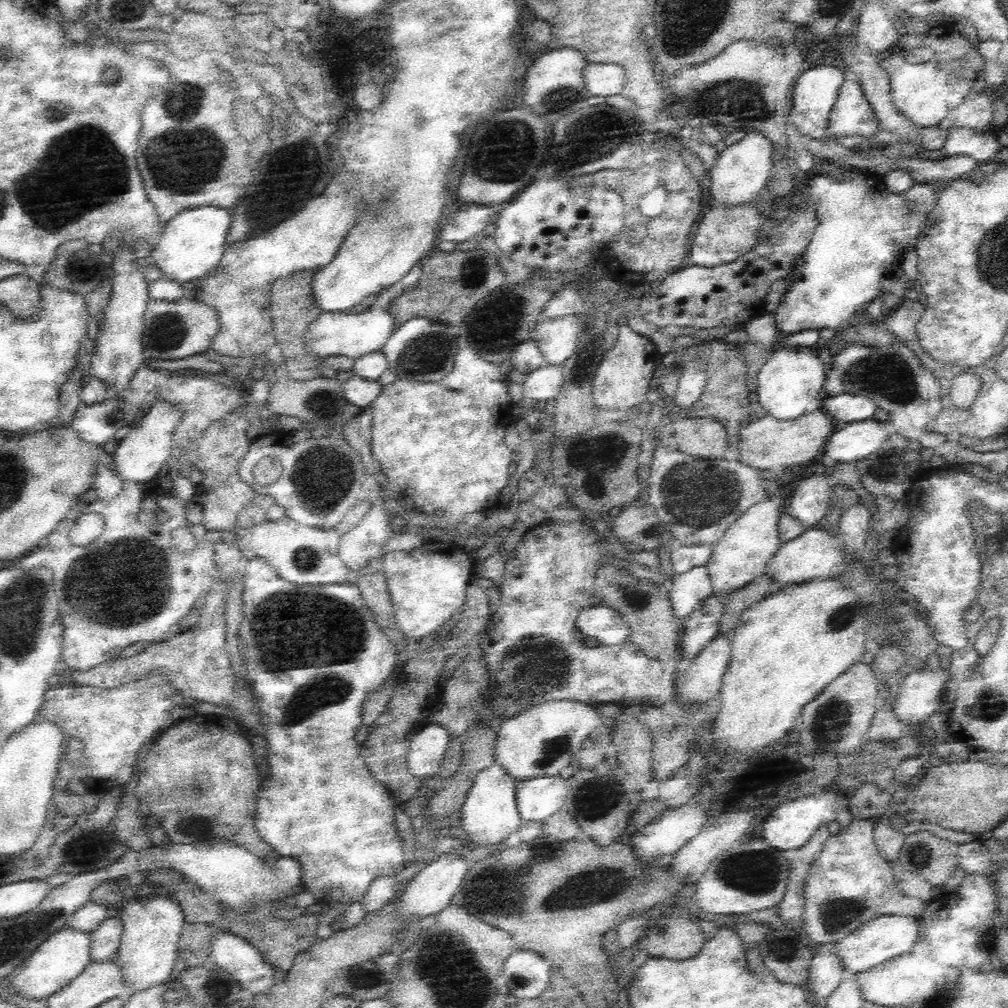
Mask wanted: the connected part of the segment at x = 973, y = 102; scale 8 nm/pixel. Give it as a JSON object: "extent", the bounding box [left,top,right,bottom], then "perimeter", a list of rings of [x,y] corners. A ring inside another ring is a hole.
{"extent":[937,90,993,132],"perimeter":[[[979,90],[977,93],[968,94],[958,106],[950,109],[946,118],[937,124],[938,128],[948,130],[950,127],[970,127],[978,132],[990,131],[993,122],[993,101],[988,95],[989,90]]]}

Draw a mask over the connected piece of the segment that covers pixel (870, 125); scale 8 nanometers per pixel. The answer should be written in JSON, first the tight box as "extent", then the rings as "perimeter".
{"extent":[826,74,878,139],"perimeter":[[[848,74],[840,83],[837,97],[829,116],[826,137],[839,139],[840,134],[870,136],[878,130],[876,116],[864,96],[856,78]]]}

